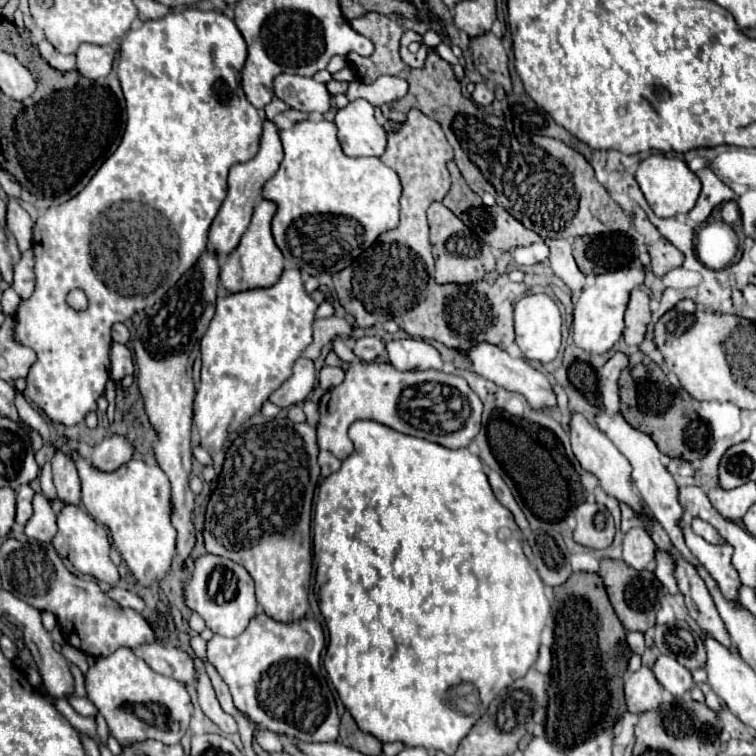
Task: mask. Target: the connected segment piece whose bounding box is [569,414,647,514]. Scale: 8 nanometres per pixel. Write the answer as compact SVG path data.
M573 414L571 434L569 436L571 436L571 446L573 446L573 452L575 452L577 460L579 460L579 464L583 466L583 470L595 474L601 480L601 488L603 488L605 494L609 494L615 500L627 504L635 514L647 514L645 504L641 502L641 496L633 490L633 484L631 484L631 464L615 448L615 444L597 426L587 422L587 418L581 416L581 414Z

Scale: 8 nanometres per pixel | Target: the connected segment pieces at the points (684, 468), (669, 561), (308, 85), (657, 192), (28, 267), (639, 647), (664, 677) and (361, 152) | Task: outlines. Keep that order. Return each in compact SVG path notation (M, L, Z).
M671 460L669 464L667 464L667 470L677 478L677 480L691 480L693 478L693 474L695 474L695 470L691 468L691 464L689 462L685 462L685 460Z
M655 550L655 562L657 562L655 576L663 584L663 588L673 596L681 596L675 580L675 558L665 550Z
M279 74L273 80L273 90L275 90L275 96L283 100L289 108L295 108L301 112L321 112L321 114L329 110L331 96L325 84L319 84L313 78Z
M649 156L639 164L639 168L635 172L635 180L637 180L647 204L651 206L651 210L659 218L671 218L671 216L677 216L677 214L687 214L695 206L699 192L701 192L699 178L679 158Z
M31 248L23 252L23 258L14 268L12 288L23 300L28 299L35 288L34 264L35 258Z
M627 632L627 644L629 644L629 648L635 652L635 654L643 654L643 650L645 650L645 638L643 638L643 634L641 632Z
M659 656L651 670L659 680L659 684L675 696L691 692L691 688L695 686L691 672L671 656Z
M359 98L335 116L339 142L347 156L381 156L385 152L385 130L373 116L373 106Z

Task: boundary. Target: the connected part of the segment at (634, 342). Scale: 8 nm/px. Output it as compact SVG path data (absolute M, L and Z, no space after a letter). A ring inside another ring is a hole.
M633 288L625 312L625 330L623 330L623 338L629 346L639 346L643 342L649 320L651 320L649 296L643 288Z

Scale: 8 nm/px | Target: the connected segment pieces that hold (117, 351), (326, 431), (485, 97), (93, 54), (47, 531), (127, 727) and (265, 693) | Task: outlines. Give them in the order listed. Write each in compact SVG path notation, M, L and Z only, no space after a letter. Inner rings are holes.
M113 344L111 346L111 378L115 382L119 382L125 374L133 374L135 364L133 364L133 356L127 350L127 346L123 344Z
M357 362L349 366L341 386L335 386L323 394L319 410L319 448L329 450L339 460L345 460L353 450L353 444L347 436L347 428L355 420L381 422L401 434L425 438L445 448L465 448L479 434L483 404L461 376L451 376L439 370L399 372L387 362ZM423 384L441 384L449 386L449 390L445 396L437 396L433 392L423 392Z
M483 82L477 84L477 88L475 88L475 92L471 96L473 96L473 102L479 104L479 106L483 106L483 108L493 102L493 92Z
M81 44L77 50L77 70L89 80L107 78L113 68L113 58L115 58L113 46Z
M37 494L33 500L33 516L25 526L27 538L35 542L51 542L57 532L57 516L53 514L51 506L43 498L43 494Z
M119 648L111 656L97 658L85 674L87 698L99 708L107 720L111 736L121 744L137 744L143 740L161 740L177 744L189 726L193 712L187 688L169 676L157 674L131 648Z
M257 612L243 634L235 638L215 634L207 642L207 658L227 682L235 706L253 722L303 742L335 742L339 714L321 676L319 656L323 646L325 636L315 618L281 624L265 616L265 612Z

